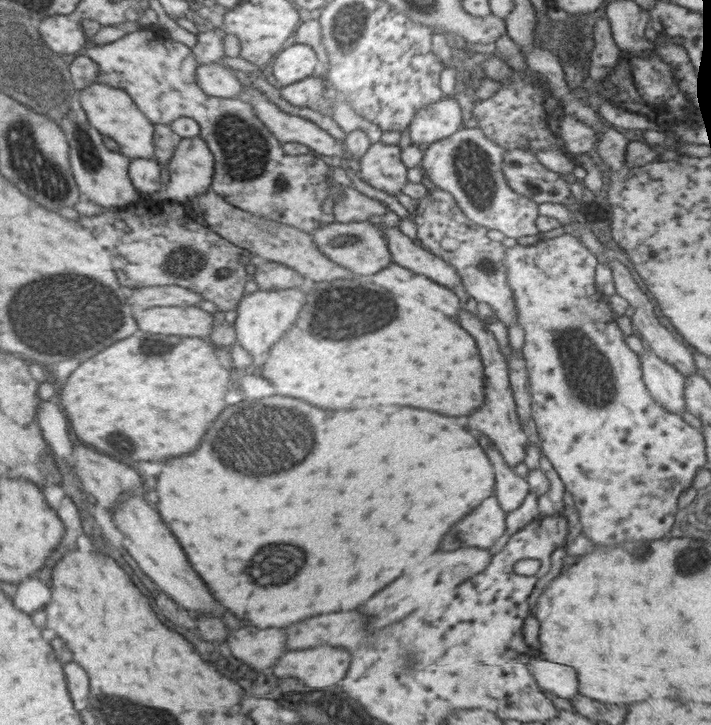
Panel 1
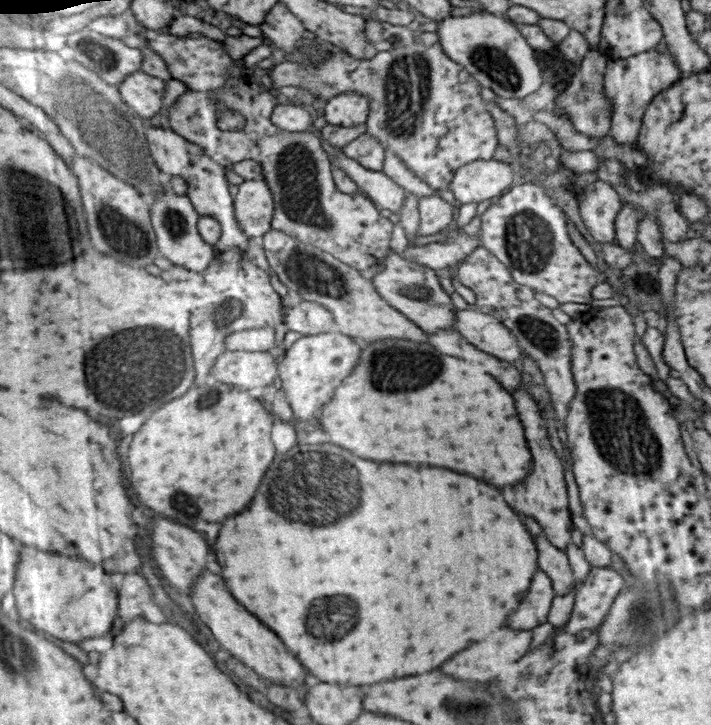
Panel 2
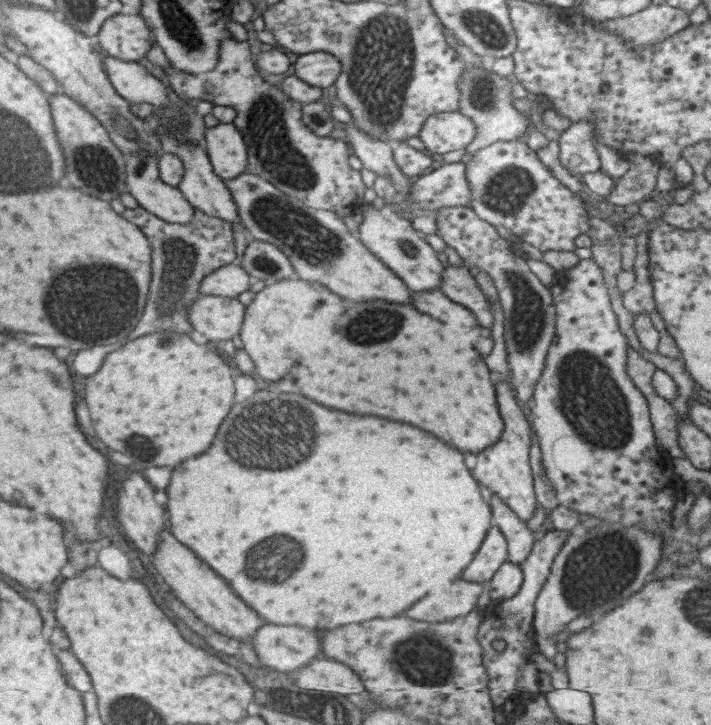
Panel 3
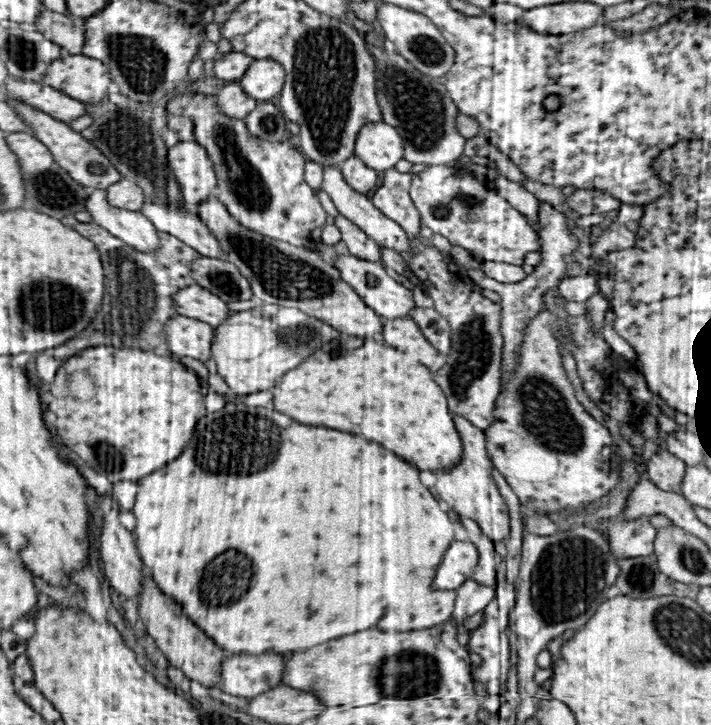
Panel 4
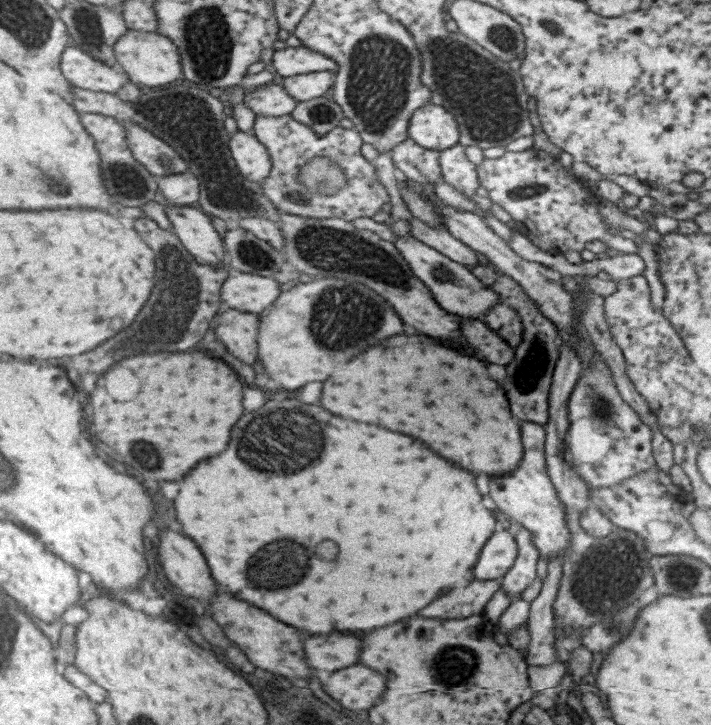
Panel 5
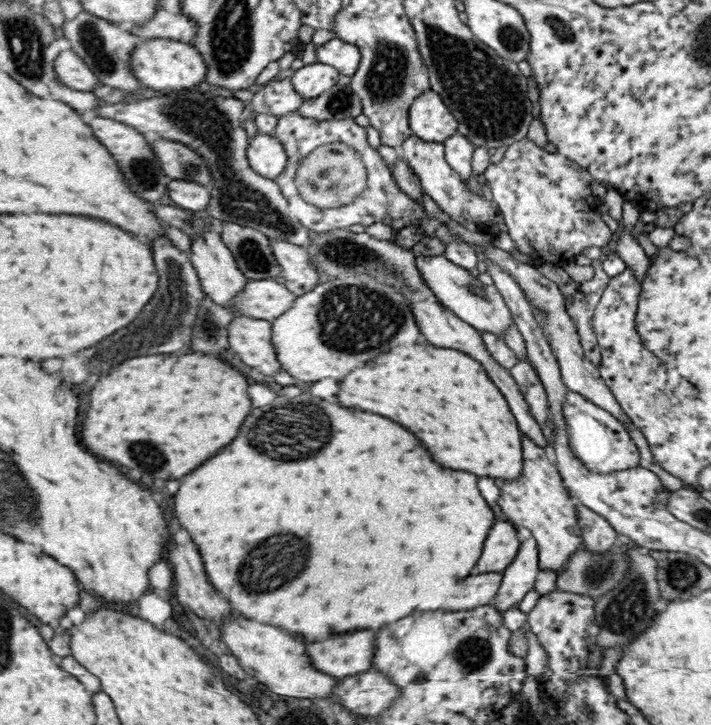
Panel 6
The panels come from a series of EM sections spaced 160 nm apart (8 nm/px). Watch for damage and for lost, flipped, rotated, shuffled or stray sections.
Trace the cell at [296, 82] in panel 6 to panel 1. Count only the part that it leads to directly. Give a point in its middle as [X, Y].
[296, 63]

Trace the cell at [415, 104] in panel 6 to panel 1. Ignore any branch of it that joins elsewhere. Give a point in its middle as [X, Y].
[435, 122]

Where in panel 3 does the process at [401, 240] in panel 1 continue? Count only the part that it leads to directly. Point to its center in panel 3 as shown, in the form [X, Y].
[456, 284]

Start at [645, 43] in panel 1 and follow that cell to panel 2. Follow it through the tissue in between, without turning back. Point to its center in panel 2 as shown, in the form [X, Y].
[688, 57]

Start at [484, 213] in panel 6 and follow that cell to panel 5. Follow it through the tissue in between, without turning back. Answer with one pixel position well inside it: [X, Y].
[418, 165]

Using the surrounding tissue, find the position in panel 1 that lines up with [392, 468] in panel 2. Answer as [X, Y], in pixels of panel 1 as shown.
[353, 414]

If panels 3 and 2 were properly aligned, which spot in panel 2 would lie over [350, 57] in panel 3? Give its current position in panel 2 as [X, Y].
[375, 109]

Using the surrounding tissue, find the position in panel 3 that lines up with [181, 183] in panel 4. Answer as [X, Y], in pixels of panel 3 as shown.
[229, 166]

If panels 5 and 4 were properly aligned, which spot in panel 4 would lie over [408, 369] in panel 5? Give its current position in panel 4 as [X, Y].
[361, 381]

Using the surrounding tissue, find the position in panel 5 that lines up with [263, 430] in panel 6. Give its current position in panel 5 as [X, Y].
[260, 443]

